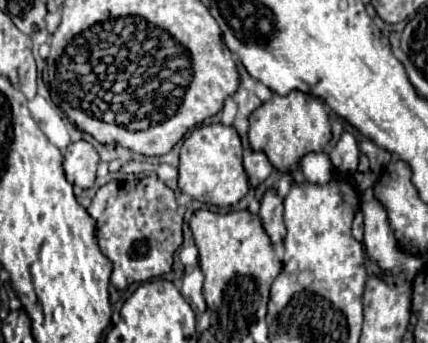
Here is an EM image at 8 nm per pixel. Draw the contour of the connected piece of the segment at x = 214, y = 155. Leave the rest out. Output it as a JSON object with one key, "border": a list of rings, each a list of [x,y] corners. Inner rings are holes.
{"border":[[[213,123],[193,129],[181,145],[179,189],[201,203],[211,203],[217,207],[231,207],[239,203],[249,191],[247,175],[241,163],[241,151],[241,139],[233,127]]]}

